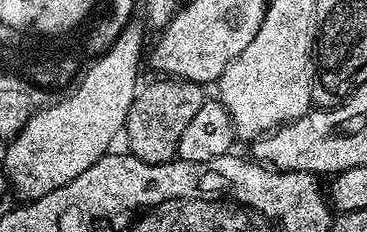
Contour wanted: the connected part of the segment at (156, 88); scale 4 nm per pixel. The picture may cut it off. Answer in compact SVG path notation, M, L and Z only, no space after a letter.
M163 77L136 92L127 114L125 138L130 152L146 163L170 162L178 150L179 136L205 101L204 88L197 83L175 77Z

